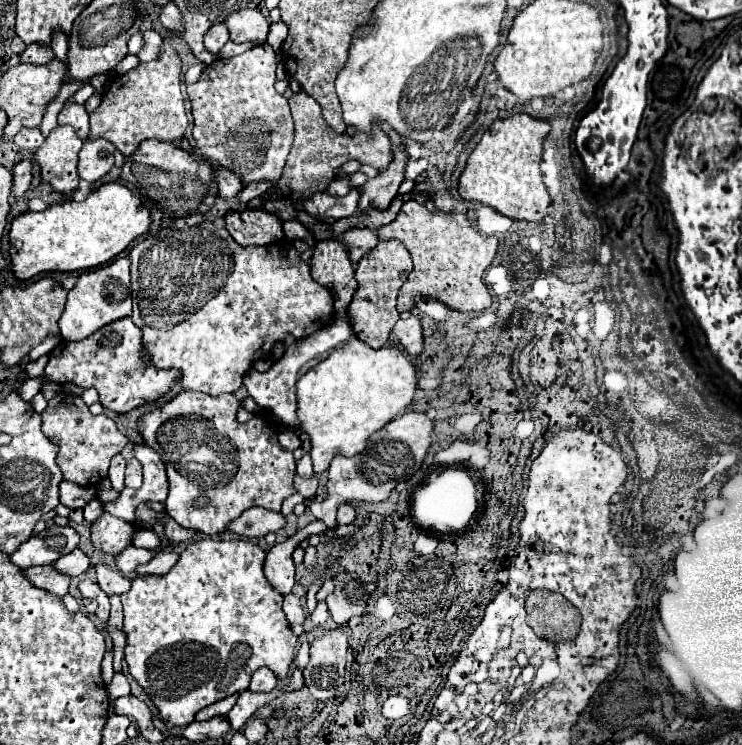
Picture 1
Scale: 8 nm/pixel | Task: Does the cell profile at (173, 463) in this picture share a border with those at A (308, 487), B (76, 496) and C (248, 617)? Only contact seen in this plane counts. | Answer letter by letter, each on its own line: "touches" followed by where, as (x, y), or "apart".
A: touches (293, 483)
B: apart
C: touches (209, 535)

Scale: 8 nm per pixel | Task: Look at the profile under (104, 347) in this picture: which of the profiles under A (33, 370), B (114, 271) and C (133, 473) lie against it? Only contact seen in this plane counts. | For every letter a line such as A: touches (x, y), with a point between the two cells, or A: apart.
A: touches (45, 365)
B: touches (95, 331)
C: apart

